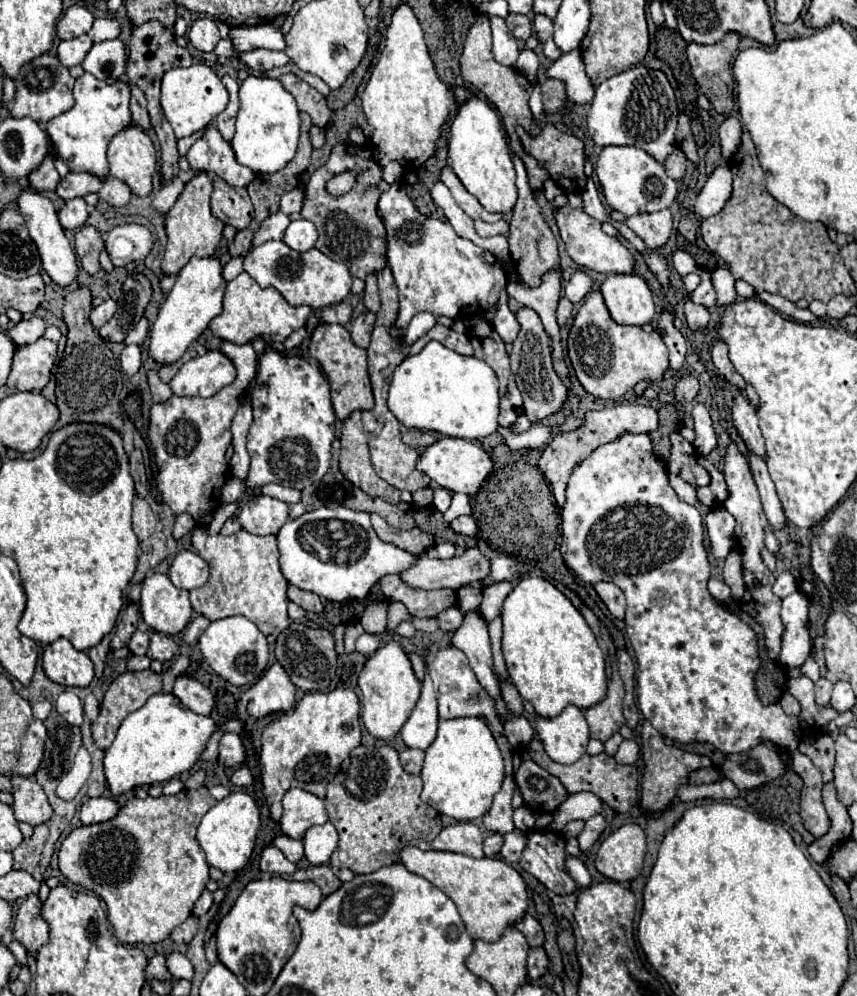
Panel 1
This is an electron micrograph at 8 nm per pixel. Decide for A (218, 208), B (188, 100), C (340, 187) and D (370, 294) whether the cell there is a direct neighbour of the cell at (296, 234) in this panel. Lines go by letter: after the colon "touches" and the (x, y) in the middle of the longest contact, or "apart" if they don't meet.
A: apart
B: apart
C: apart
D: apart

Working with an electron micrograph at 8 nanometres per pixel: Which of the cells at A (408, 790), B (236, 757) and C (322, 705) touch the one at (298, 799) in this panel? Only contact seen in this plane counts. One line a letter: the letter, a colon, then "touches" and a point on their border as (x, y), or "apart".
A: touches (325, 810)
B: apart
C: touches (303, 790)

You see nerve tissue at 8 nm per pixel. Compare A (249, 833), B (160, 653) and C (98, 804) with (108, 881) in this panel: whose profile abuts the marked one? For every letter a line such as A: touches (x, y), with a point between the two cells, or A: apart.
A: touches (196, 832)
B: apart
C: touches (101, 822)

